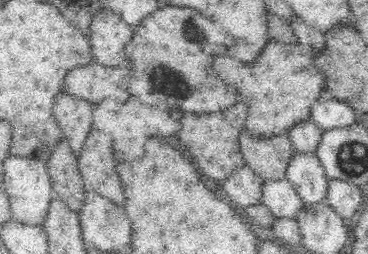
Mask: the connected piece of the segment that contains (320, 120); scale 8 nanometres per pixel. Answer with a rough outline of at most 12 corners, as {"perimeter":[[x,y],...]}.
{"perimeter":[[316,99],[311,120],[321,130],[352,123],[342,101]]}

